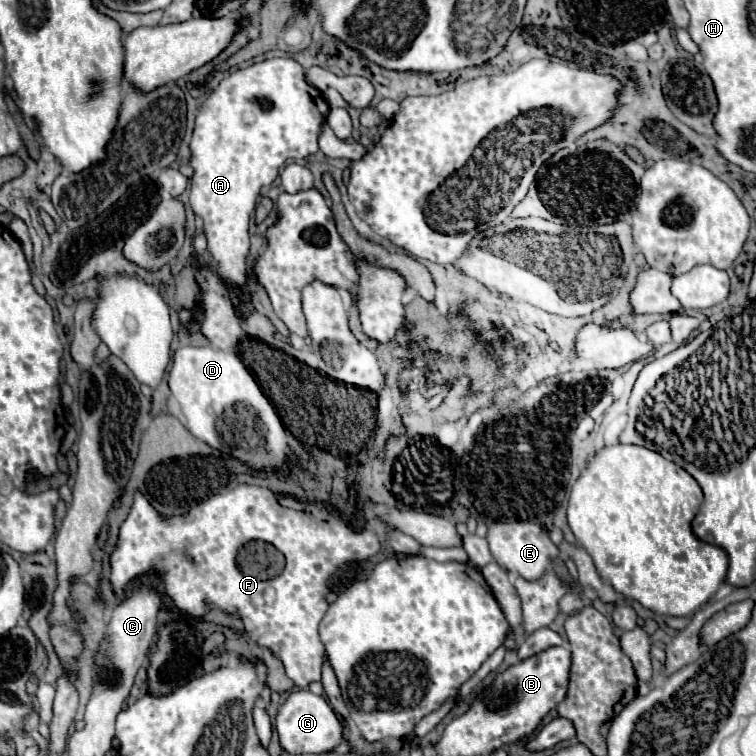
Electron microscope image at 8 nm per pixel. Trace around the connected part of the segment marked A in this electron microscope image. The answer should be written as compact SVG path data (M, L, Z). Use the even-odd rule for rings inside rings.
M273 57L261 63L253 63L251 67L237 69L229 73L219 87L201 103L199 113L195 117L195 129L191 135L191 159L189 165L195 169L191 179L191 207L195 215L203 219L203 229L209 241L209 253L217 261L219 273L227 281L227 285L245 285L245 257L249 253L249 217L255 211L257 197L261 187L271 185L279 167L289 159L305 159L319 151L317 139L321 127L329 115L329 103L323 93L311 87L305 81L303 67L287 57ZM311 93L319 93L319 103Z

